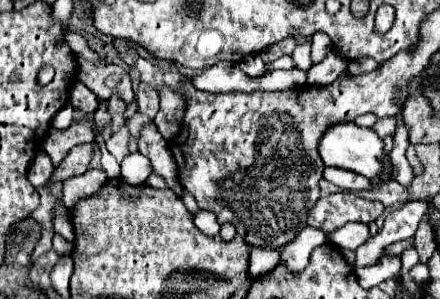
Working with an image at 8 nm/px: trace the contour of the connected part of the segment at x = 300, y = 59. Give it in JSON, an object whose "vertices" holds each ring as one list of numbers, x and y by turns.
{"vertices":[[305,42,305,44,299,44,299,46,293,50,291,58,293,58,293,62,295,62,295,68,299,68,299,70,309,70,309,68,311,68,309,46,311,46,311,42]]}

